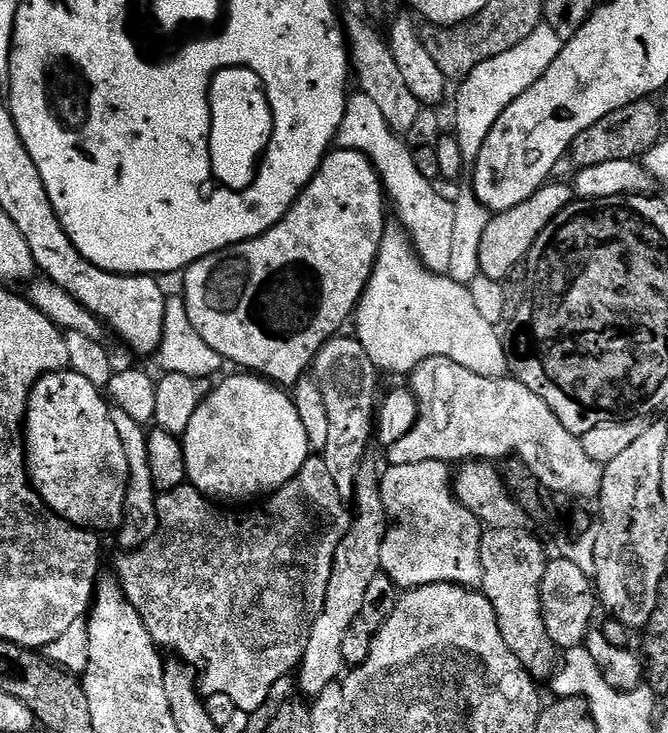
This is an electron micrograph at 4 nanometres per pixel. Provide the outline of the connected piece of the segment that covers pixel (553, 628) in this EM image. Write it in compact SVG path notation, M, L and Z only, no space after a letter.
M565 558L549 559L546 574L542 574L540 601L542 618L546 622L546 634L550 634L550 642L554 642L560 650L581 647L589 632L593 631L592 619L596 616L596 608L598 612L598 597L593 577L578 570L573 562Z

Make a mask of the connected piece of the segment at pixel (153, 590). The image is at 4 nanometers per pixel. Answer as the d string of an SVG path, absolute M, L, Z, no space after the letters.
M320 454L309 455L308 461L302 466L302 470L298 470L298 474L294 474L294 478L290 478L290 482L283 484L277 492L271 493L261 504L264 505L262 505L261 508L254 509L253 512L223 512L223 510L219 508L219 506L221 507L219 503L213 502L209 497L205 496L204 493L196 489L194 485L187 482L169 492L160 492L157 498L158 522L160 523L160 525L157 526L157 532L149 541L145 542L143 548L139 548L136 551L125 551L123 555L120 556L122 558L117 562L116 573L114 573L120 589L124 591L124 597L128 599L130 606L134 606L134 610L136 610L142 618L142 622L146 626L146 630L150 634L150 638L153 642L161 649L167 650L167 648L169 648L170 651L177 652L177 654L180 655L177 657L179 657L183 663L187 664L189 668L194 670L195 675L198 677L198 687L201 696L207 698L214 694L227 694L230 698L230 702L234 702L236 709L244 714L258 710L258 706L262 706L266 702L266 698L270 694L270 689L274 687L274 682L278 682L278 678L292 676L293 673L299 669L300 659L306 650L306 638L310 638L310 626L314 626L314 618L318 618L318 614L322 614L322 606L326 602L326 586L330 586L330 574L334 566L334 554L338 550L338 546L344 536L347 534L354 517L353 513L350 511L349 505L342 498L342 494L338 494L338 486L334 486L334 477L330 474L330 469L327 468L323 455Z

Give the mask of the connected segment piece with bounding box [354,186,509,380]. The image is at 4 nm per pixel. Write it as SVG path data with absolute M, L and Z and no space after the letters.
M464 186L460 197L455 197L454 203L456 205L454 239L452 239L450 270L446 274L432 272L424 267L403 228L385 227L378 258L374 262L368 285L354 313L354 325L356 324L354 338L362 346L362 350L370 354L370 362L374 362L374 366L381 373L389 372L392 376L407 377L419 364L430 358L450 358L450 362L458 362L458 366L466 366L466 370L474 370L474 374L479 376L498 380L509 375L508 359L502 350L497 325L493 321L492 325L484 317L484 312L476 305L471 290L464 285L481 279L478 246L482 246L482 234L489 224L490 213L486 206L478 202L478 198L468 186Z

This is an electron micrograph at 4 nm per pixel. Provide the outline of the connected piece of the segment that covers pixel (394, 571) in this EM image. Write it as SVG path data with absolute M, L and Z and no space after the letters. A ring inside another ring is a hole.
M431 460L430 462L418 462L410 466L391 465L381 475L381 494L382 502L385 503L385 510L388 511L389 525L388 533L385 541L382 543L382 562L380 563L383 575L390 577L396 583L397 589L407 590L409 588L421 588L427 584L463 584L465 588L476 588L482 578L482 562L480 561L480 523L474 518L474 514L470 510L466 510L466 506L462 506L462 502L456 496L454 491L454 476L450 471L449 465L443 460ZM412 508L412 524L408 524L408 520L404 517L404 511Z

